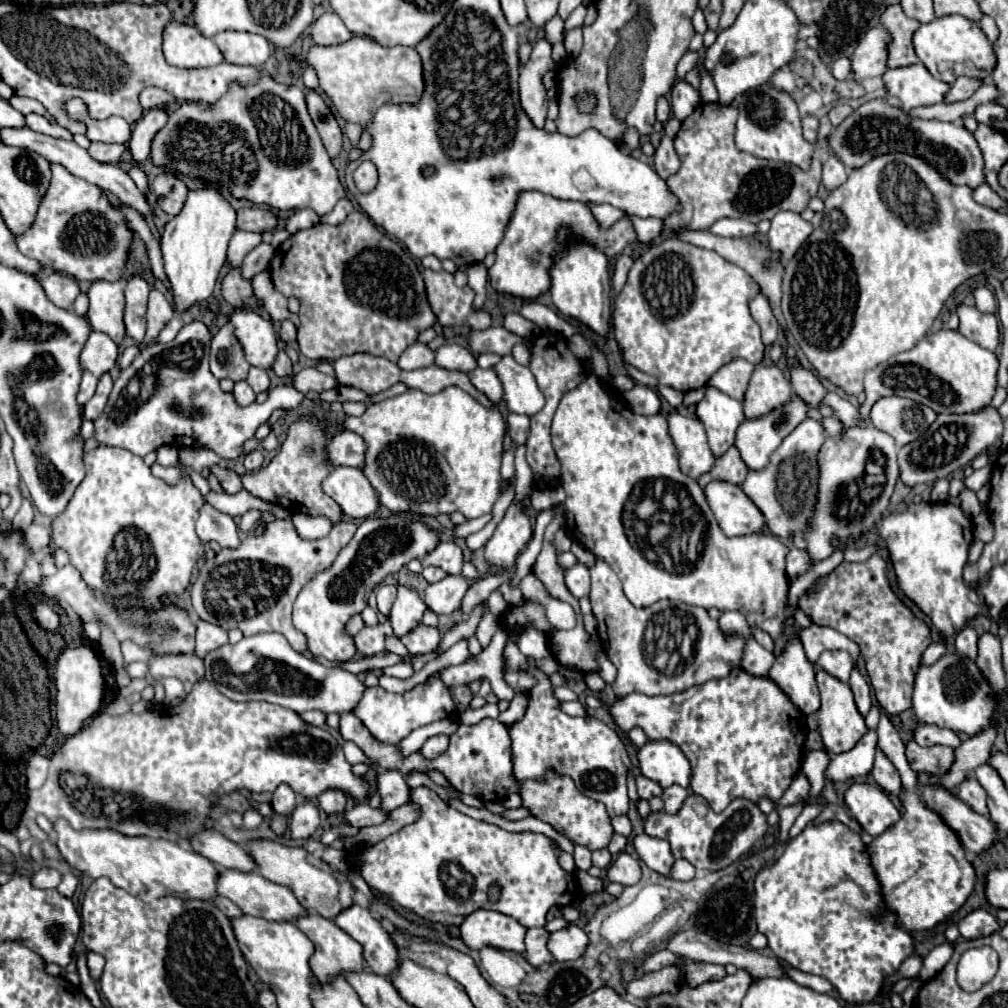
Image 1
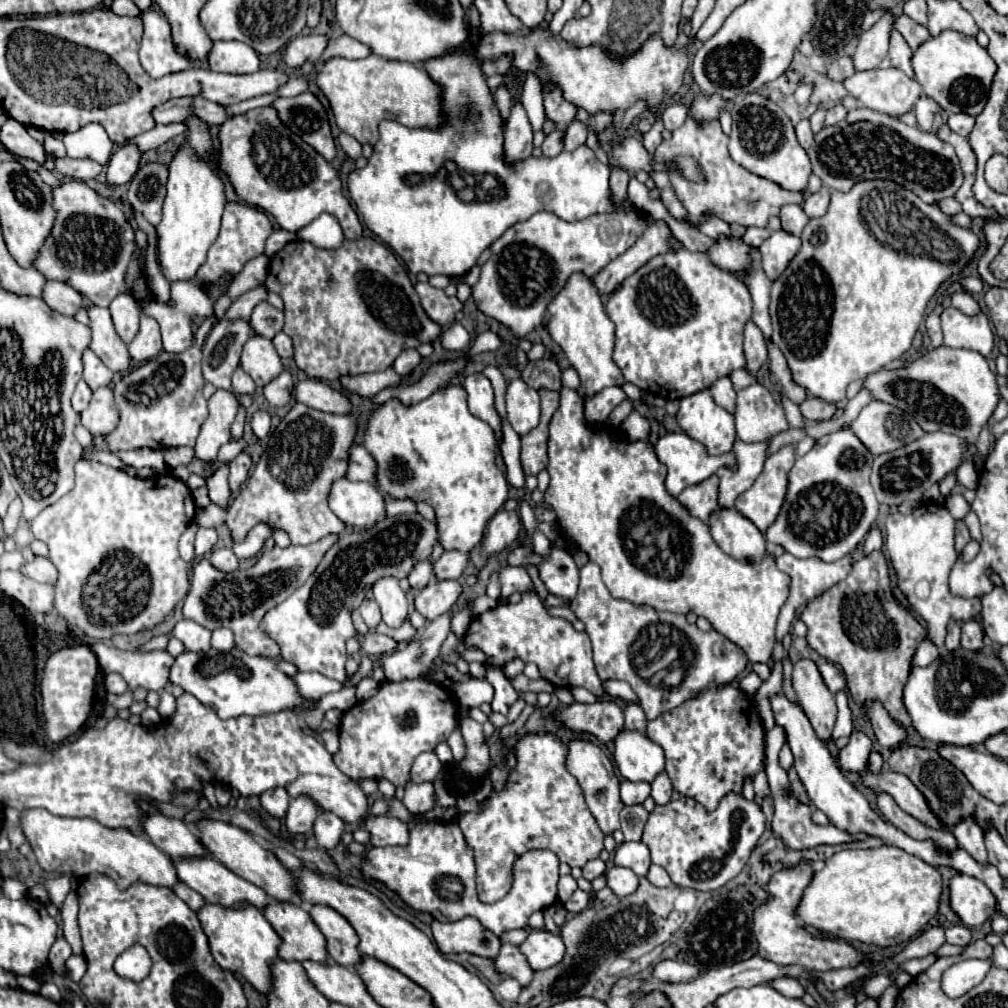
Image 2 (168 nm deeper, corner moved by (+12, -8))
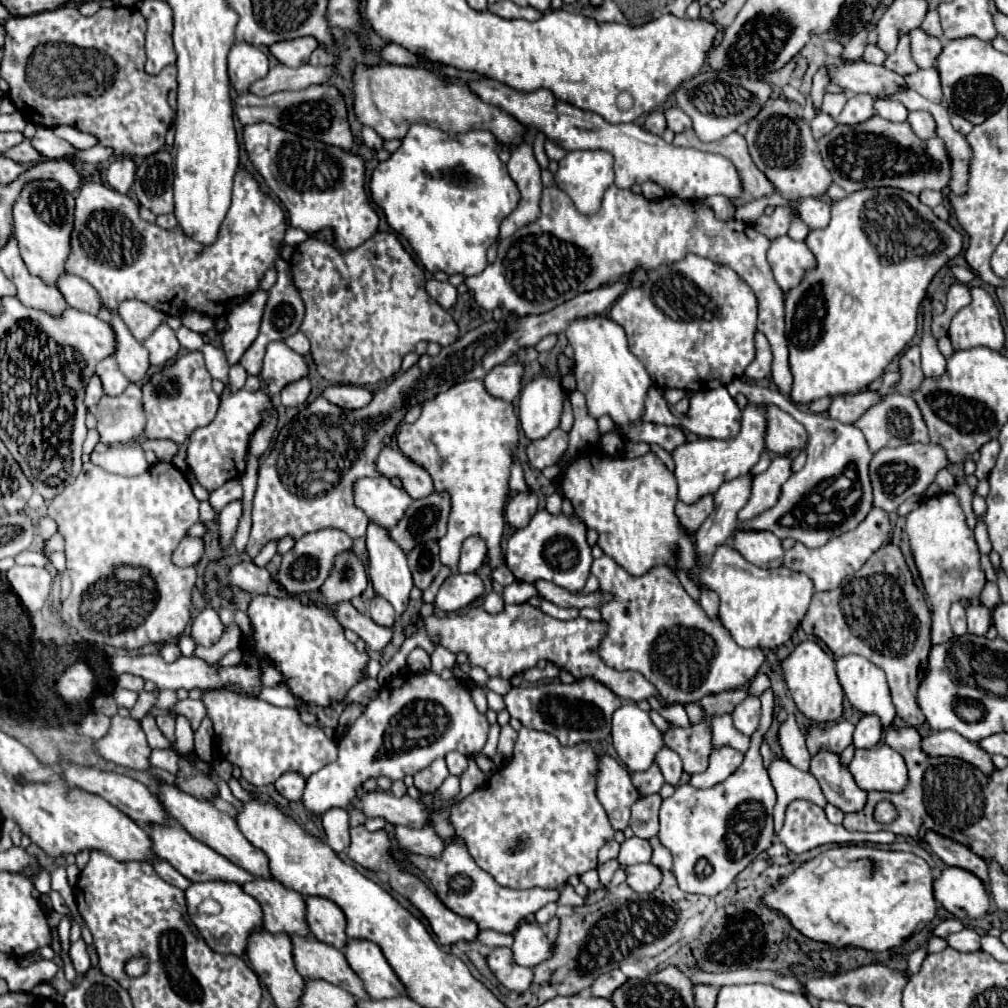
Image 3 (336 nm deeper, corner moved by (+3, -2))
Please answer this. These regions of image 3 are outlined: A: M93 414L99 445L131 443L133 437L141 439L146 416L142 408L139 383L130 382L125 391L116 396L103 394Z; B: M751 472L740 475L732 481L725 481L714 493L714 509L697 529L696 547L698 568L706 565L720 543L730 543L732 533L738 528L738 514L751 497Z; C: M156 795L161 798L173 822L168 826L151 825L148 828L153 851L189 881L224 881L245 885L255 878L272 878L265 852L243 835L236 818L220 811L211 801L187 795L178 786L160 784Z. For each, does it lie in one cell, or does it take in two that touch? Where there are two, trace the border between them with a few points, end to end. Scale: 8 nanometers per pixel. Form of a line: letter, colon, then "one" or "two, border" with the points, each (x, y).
A: one
B: one
C: two, border (173, 821), (177, 821), (198, 840), (248, 870), (256, 877)

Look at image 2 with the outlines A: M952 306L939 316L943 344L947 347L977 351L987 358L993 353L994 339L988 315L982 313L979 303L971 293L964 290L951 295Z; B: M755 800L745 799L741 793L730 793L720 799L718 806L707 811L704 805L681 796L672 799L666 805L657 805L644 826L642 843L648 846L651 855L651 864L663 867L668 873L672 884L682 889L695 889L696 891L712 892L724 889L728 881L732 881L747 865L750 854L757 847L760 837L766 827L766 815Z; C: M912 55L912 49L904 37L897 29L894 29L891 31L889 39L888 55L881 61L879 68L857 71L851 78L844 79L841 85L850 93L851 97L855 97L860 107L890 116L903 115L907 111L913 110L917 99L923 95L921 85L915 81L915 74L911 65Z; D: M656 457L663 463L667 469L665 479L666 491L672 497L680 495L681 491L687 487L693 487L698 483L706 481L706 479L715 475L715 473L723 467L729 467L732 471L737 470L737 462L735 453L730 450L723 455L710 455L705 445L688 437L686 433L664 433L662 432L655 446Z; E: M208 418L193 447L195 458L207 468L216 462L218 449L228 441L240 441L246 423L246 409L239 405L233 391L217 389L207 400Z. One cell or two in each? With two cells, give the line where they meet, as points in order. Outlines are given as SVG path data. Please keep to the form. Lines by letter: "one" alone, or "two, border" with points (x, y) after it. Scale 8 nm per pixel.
A: two, border (952, 306), (966, 314), (975, 314), (981, 310)
B: one
C: two, border (879, 68), (899, 68), (908, 76), (914, 78)
D: one
E: two, border (240, 407), (230, 425), (231, 439)

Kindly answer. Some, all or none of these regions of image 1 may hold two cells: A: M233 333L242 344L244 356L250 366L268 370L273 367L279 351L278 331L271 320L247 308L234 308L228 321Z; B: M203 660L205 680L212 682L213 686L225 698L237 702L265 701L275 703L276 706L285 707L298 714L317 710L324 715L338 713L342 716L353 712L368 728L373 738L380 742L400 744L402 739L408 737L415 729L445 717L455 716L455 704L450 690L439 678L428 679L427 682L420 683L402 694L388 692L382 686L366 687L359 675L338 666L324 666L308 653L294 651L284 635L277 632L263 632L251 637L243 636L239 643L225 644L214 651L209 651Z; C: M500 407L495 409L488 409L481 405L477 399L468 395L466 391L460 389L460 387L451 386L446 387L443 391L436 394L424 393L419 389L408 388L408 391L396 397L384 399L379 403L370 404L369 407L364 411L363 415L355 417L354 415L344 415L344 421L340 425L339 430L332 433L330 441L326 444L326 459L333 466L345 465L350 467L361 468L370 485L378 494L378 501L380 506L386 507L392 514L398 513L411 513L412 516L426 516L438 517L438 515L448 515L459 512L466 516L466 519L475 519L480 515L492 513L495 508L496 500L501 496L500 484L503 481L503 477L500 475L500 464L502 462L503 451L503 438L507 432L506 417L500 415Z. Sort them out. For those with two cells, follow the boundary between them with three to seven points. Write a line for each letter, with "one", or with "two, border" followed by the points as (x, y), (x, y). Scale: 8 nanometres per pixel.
A: one
B: two, border (367, 687), (360, 696), (353, 712)
C: two, border (338, 431), (351, 430), (363, 441), (365, 448), (361, 467)

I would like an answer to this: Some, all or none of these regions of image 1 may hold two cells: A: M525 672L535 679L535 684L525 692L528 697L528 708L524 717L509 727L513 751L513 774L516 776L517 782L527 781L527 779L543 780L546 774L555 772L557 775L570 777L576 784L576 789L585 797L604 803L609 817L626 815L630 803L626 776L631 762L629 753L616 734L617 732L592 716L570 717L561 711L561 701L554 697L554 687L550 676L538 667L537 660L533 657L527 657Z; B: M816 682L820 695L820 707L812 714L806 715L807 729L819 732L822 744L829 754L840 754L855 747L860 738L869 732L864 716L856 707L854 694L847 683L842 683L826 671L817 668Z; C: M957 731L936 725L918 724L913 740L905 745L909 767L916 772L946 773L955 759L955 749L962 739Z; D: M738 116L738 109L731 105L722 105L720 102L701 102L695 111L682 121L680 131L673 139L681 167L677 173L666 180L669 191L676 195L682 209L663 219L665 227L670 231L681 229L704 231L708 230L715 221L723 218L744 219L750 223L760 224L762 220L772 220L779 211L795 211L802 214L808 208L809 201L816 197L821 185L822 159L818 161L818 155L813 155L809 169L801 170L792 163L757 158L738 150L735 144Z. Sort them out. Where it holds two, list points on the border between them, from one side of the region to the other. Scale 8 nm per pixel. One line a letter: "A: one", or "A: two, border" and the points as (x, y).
A: one
B: one
C: two, border (912, 740), (915, 740), (922, 746), (938, 743), (947, 745), (954, 750)
D: one

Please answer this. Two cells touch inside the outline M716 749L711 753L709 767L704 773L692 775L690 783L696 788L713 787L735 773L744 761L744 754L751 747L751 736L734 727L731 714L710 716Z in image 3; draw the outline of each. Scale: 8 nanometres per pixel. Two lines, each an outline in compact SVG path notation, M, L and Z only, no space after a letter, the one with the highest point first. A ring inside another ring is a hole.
M731 714L710 716L715 748L729 747L742 754L751 747L751 736L747 736L734 727Z
M716 748L711 753L707 770L704 773L692 775L689 784L696 788L713 787L735 773L743 761L744 754L733 748Z

